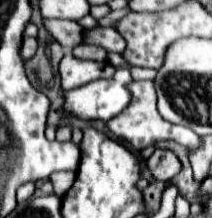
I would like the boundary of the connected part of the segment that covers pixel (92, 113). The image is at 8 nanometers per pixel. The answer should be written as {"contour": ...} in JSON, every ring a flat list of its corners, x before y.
{"contour":[[109,53,107,55,107,61,115,61,115,77,113,79,97,79,97,81,91,81,87,85,81,85,81,87,75,87,71,91,63,91,63,113,67,117,77,117,81,121,95,121,95,119,101,119,101,121,109,121,113,119,117,113,121,113,129,101,131,101,131,95,127,91,127,83,131,83,131,73,127,69,127,63,121,59,119,53]]}

